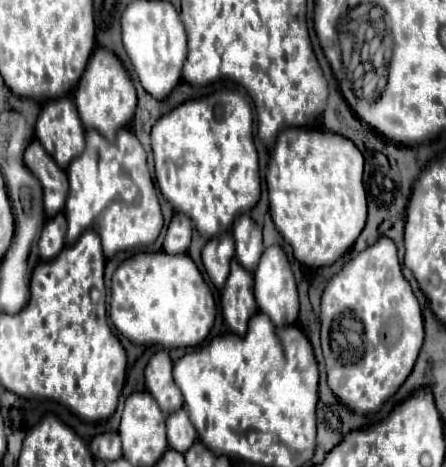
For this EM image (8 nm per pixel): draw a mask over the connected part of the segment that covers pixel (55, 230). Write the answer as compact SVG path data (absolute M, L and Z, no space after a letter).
M58 213L56 217L46 221L42 235L40 235L40 241L38 241L40 257L44 261L54 259L62 251L64 235L66 235L66 217L64 217L64 213Z

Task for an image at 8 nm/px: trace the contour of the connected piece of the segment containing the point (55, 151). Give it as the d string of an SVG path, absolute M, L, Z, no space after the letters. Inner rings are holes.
M68 97L52 99L42 107L36 139L60 169L66 169L84 151L84 127Z

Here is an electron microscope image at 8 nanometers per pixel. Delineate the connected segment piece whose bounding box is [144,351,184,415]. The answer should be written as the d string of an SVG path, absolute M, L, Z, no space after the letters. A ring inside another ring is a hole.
M158 351L152 355L144 375L146 375L146 389L158 401L164 415L182 409L184 405L182 393L172 379L172 361L166 351Z

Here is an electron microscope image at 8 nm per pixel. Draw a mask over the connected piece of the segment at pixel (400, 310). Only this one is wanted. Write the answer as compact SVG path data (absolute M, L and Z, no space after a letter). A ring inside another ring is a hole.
M382 237L382 241L376 241L370 249L364 249L354 259L350 259L342 271L328 281L322 293L320 325L322 353L328 371L328 387L332 393L350 411L364 415L380 411L380 407L400 389L400 385L410 375L424 339L420 305L412 293L410 283L402 275L396 245L392 241Z

